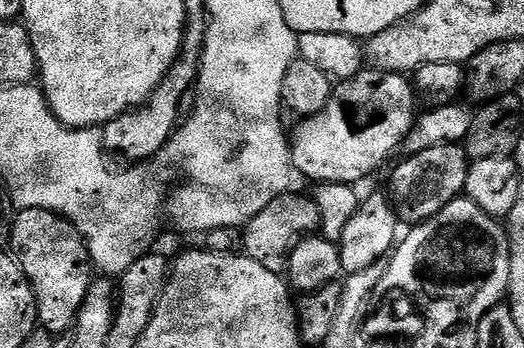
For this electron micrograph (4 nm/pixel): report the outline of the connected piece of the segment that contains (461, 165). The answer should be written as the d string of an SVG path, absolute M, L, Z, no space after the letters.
M461 145L428 148L428 152L412 154L403 159L390 178L389 193L398 214L405 221L407 218L410 224L436 216L436 212L440 212L453 198L465 191L468 159Z

